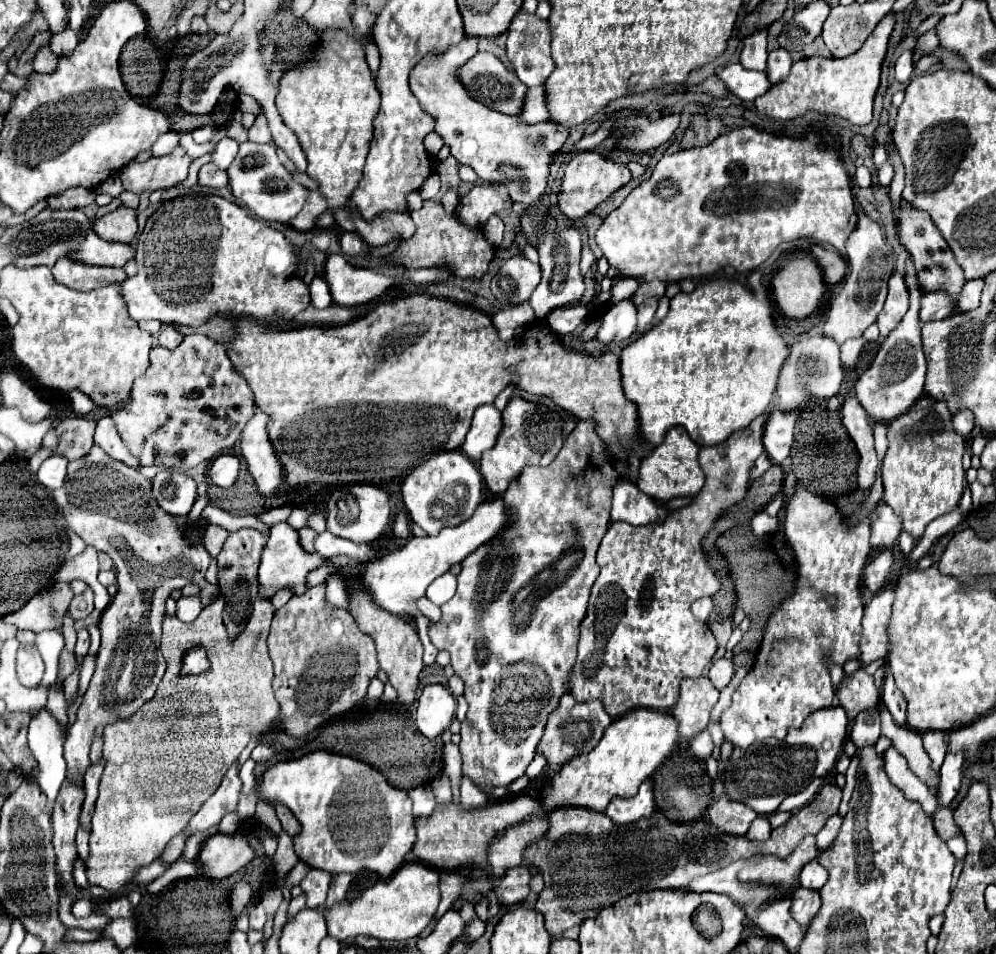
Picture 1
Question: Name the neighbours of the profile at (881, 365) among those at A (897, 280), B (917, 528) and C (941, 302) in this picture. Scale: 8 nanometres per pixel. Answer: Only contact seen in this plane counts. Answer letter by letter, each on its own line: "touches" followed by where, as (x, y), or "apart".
A: touches (907, 309)
B: touches (908, 410)
C: touches (920, 308)

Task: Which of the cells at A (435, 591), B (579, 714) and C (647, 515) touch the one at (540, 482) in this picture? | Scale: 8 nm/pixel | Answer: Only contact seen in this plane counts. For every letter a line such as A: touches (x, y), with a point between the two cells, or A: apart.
A: touches (455, 592)
B: touches (546, 722)
C: touches (611, 499)

